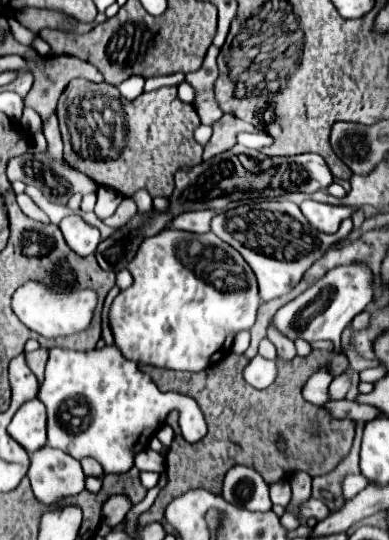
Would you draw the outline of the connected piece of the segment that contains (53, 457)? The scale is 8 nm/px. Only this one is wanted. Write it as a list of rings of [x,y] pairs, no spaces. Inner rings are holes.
[[[48,445],[32,453],[28,479],[34,497],[44,505],[56,505],[86,489],[86,475],[82,473],[80,461]]]

